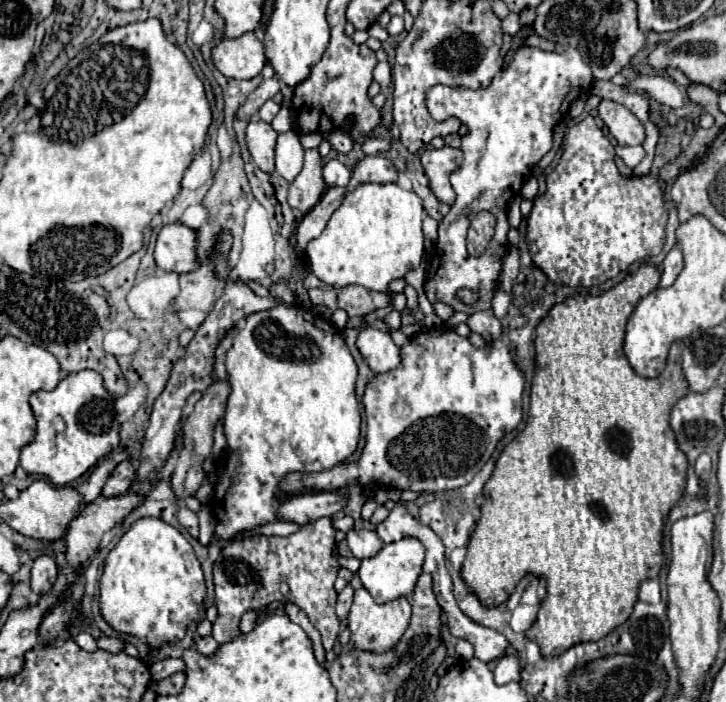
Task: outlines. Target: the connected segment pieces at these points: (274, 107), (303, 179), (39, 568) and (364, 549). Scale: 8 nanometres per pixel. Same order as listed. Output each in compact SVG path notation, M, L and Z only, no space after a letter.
M272 99L270 101L266 101L262 107L260 107L260 111L258 111L258 117L262 119L262 121L266 121L266 123L272 123L272 119L276 117L276 113L280 111L280 105L278 103L274 103Z
M318 147L304 151L304 167L300 175L290 183L290 189L288 189L288 203L292 209L298 209L304 213L318 203L326 187L322 179L322 163L324 161L318 153Z
M40 555L32 563L32 591L42 595L48 593L52 583L56 581L58 565L52 555Z
M350 529L346 533L346 543L348 543L350 551L354 553L354 557L358 557L358 559L376 555L376 551L380 551L380 547L382 547L382 539L370 529Z

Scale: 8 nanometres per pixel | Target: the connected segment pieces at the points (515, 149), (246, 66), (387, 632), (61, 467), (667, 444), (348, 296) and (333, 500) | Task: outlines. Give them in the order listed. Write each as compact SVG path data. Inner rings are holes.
M522 45L514 53L512 63L504 67L486 89L474 91L440 83L426 91L426 107L436 121L458 117L468 127L460 147L464 151L464 163L450 175L456 201L438 225L438 251L424 281L424 295L430 303L444 301L454 307L454 311L466 311L468 315L492 307L492 297L498 289L498 277L504 263L502 259L508 251L508 201L514 197L514 191L522 189L522 183L542 155L552 149L554 125L566 117L570 103L590 91L590 87L592 71L582 61L578 49L568 47L564 53L548 53ZM478 211L490 211L496 217L496 229L486 251L480 257L470 257L466 251L466 231ZM462 287L478 289L482 297L480 303L460 303L456 299L456 291Z
M252 31L236 39L222 37L220 43L212 47L212 63L226 77L252 79L266 63L264 45Z
M364 587L354 591L354 603L348 615L348 627L352 631L352 643L356 647L368 651L388 651L388 647L394 647L400 641L400 635L404 635L408 621L410 621L408 597L398 597L390 603L378 605Z
M90 369L70 373L64 377L56 389L52 391L34 391L30 395L30 405L36 417L36 435L34 439L20 451L20 467L38 477L46 477L54 485L66 485L74 479L80 479L84 473L94 469L114 447L118 447L120 423L116 419L114 397L104 389L102 375Z
M642 263L636 273L630 273L624 281L620 281L612 289L608 289L608 291L604 291L600 295L572 295L572 297L566 297L566 301L556 303L548 311L548 315L542 317L542 321L536 327L536 339L534 339L534 345L536 345L536 375L532 379L530 411L528 411L526 427L498 455L496 467L494 467L490 479L484 485L484 495L486 497L484 497L484 505L480 507L482 515L480 515L480 519L476 523L476 529L470 535L470 541L468 541L468 547L466 547L468 551L466 551L466 559L464 559L464 565L462 565L462 579L476 593L476 597L482 601L482 605L498 607L512 595L516 583L526 573L534 573L538 577L544 577L546 585L548 585L548 595L540 603L538 617L536 617L534 625L526 633L526 637L530 641L538 643L538 647L540 647L544 657L560 655L566 649L570 649L572 645L582 643L582 641L602 639L614 627L624 623L628 619L628 615L632 613L634 603L638 601L640 583L644 579L656 577L660 567L662 567L662 559L664 559L662 557L662 523L664 523L666 515L670 513L670 509L682 497L684 487L686 487L686 471L688 471L686 455L678 449L678 443L676 443L674 433L670 429L670 411L672 411L674 403L688 393L688 381L684 379L684 373L682 373L682 367L680 367L680 351L682 351L682 347L680 347L680 343L674 343L674 351L668 357L666 371L664 371L664 375L658 375L656 379L644 379L644 377L636 375L634 369L630 367L628 359L622 353L622 335L624 335L626 321L630 319L636 303L644 295L648 295L650 291L654 291L658 287L658 281L660 281L658 269L654 265Z
M358 285L338 287L336 297L338 297L340 309L344 309L348 315L362 315L362 317L388 303L386 293L376 293L366 287L358 287Z
M336 491L298 493L298 495L290 495L276 509L276 517L282 521L294 521L298 525L306 525L320 517L332 517L344 507L344 503L346 499Z

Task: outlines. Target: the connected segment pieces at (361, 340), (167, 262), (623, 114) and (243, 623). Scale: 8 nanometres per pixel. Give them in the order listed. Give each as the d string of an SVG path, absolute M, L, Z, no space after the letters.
M368 327L358 333L356 347L374 373L388 373L400 365L400 349L388 333Z
M182 223L164 225L154 247L156 265L164 271L188 273L198 267L196 261L196 233Z
M602 101L598 117L614 135L618 145L640 145L644 141L644 127L638 117L616 101Z
M246 611L240 620L240 630L242 633L248 633L254 629L258 619L258 611Z

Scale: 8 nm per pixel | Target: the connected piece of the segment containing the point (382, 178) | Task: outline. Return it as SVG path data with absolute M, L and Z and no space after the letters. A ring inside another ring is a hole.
M366 155L352 167L352 177L356 177L360 183L394 183L398 179L398 171L390 159L382 155Z

